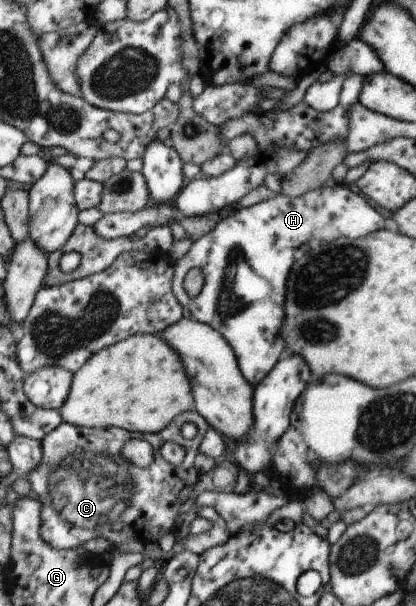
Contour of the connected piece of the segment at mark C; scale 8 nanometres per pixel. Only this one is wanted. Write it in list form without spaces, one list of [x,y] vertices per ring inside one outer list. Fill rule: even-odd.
[[[195,411],[182,413],[158,433],[141,436],[118,427],[88,428],[61,421],[39,441],[42,459],[23,477],[30,483],[31,495],[41,502],[41,537],[54,549],[70,549],[95,536],[115,546],[128,539],[136,539],[142,544],[154,543],[164,533],[173,532],[180,505],[195,496],[198,473],[193,461],[208,428],[204,418]],[[185,423],[192,423],[196,429],[197,434],[192,439],[180,435]],[[139,436],[155,450],[154,461],[144,469],[127,464],[120,449],[122,443]],[[166,439],[175,440],[185,449],[178,465],[170,465],[158,453]]]

